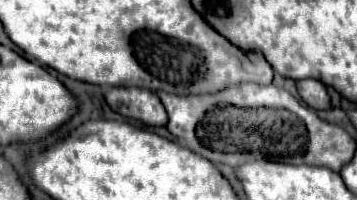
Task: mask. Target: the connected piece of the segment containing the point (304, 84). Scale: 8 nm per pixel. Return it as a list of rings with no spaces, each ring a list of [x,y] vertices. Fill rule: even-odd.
[[[305,78],[305,80],[297,80],[297,90],[299,96],[311,106],[311,108],[329,108],[329,96],[325,90],[325,84],[315,80],[315,78]]]

